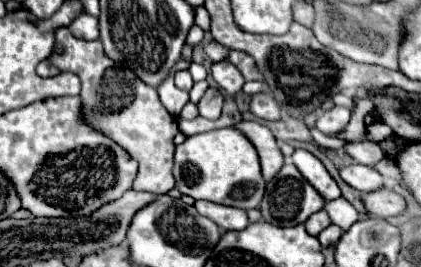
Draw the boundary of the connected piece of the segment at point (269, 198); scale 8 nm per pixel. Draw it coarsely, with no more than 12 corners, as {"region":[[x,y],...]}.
{"region":[[294,165],[266,185],[258,209],[280,227],[304,223],[324,199]]}

